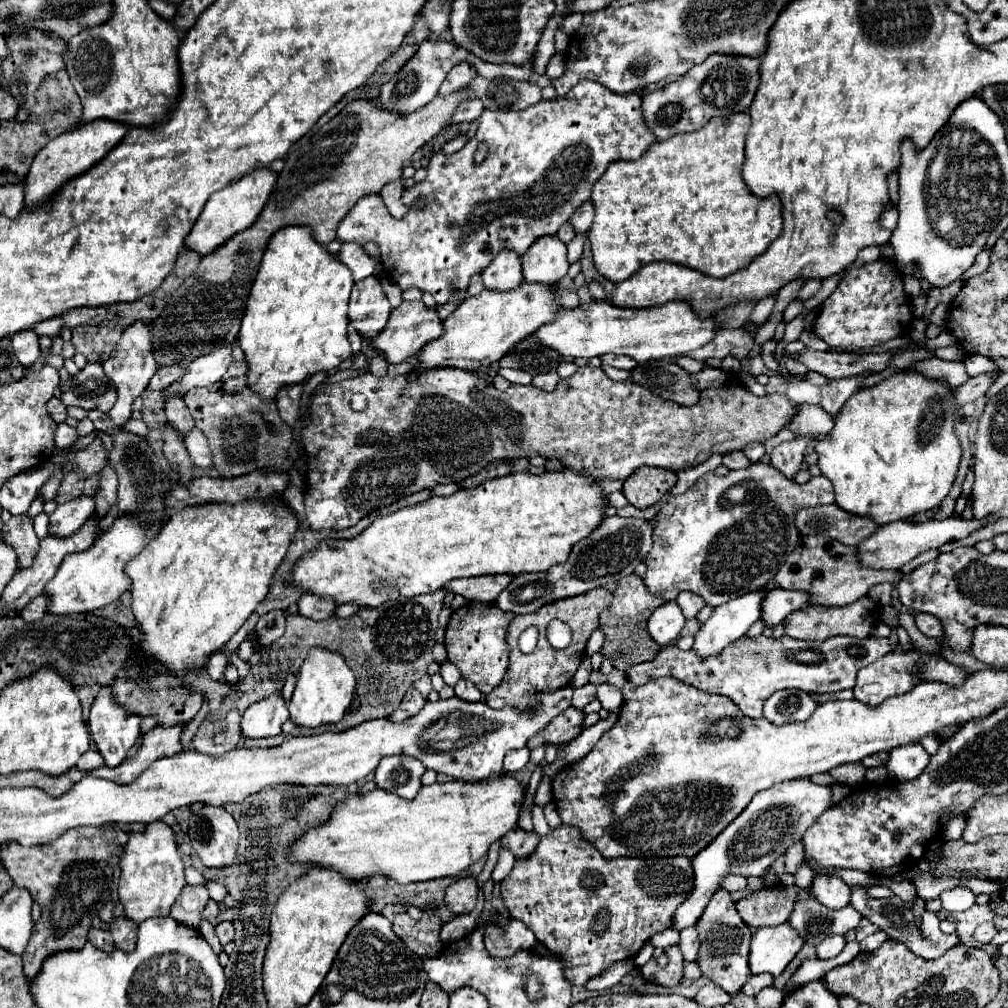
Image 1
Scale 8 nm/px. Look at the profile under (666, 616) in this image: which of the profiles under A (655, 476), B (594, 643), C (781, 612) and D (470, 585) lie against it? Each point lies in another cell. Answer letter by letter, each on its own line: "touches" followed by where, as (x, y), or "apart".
A: apart
B: apart
C: apart
D: apart

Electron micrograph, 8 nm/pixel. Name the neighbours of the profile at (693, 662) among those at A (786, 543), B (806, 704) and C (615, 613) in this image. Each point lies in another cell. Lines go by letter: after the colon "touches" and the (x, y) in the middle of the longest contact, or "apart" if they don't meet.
A: apart
B: touches (785, 689)
C: touches (644, 662)

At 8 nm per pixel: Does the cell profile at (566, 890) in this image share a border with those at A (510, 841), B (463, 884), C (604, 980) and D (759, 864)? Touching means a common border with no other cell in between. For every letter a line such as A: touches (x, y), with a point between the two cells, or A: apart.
A: touches (532, 851)
B: apart
C: touches (607, 968)
D: touches (686, 895)

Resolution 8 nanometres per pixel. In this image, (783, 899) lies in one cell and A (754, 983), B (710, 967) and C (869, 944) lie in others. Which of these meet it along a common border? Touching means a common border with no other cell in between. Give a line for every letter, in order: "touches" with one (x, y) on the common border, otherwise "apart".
A: apart
B: touches (740, 917)
C: apart

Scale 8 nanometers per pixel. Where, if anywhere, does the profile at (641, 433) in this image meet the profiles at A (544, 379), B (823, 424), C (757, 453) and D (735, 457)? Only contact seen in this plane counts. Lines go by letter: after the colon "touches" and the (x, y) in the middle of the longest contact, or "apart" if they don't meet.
A: touches (545, 390)
B: touches (793, 416)
C: touches (753, 442)
D: touches (731, 450)

